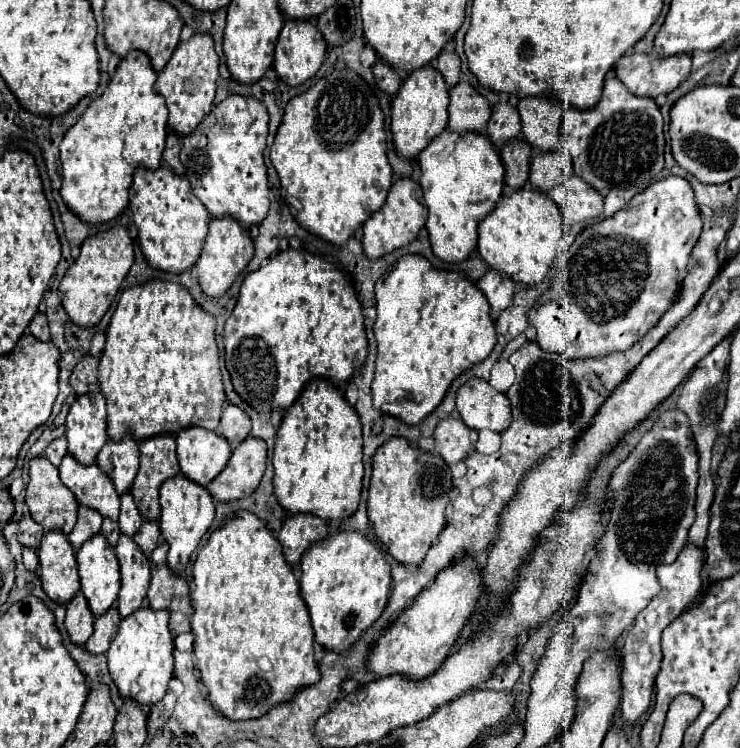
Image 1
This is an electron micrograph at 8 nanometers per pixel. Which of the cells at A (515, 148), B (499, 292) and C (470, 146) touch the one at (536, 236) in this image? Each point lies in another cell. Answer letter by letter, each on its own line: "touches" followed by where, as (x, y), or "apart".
A: touches (518, 188)
B: touches (505, 274)
C: touches (483, 219)

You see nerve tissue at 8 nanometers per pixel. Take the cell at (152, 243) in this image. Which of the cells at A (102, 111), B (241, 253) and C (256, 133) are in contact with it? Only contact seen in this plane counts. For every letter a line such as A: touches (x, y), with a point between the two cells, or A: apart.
A: touches (132, 179)
B: touches (203, 243)
C: touches (197, 196)

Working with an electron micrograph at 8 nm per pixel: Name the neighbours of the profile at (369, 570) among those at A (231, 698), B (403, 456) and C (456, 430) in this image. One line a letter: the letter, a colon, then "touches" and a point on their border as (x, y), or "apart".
A: touches (307, 610)
B: touches (382, 547)
C: apart

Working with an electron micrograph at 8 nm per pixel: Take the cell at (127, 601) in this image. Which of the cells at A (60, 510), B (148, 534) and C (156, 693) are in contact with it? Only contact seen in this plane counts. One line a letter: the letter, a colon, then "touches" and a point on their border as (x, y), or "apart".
A: apart
B: touches (138, 547)
C: touches (134, 610)

